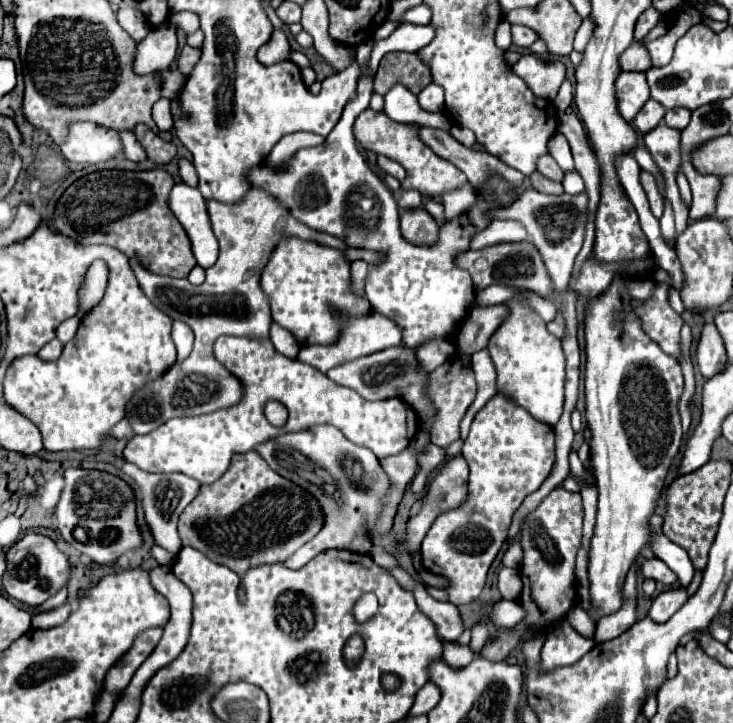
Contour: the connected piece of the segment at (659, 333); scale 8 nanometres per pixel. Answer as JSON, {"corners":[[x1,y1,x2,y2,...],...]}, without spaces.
{"corners":[[654,291,650,299,634,309,634,313,640,319,642,331,656,341,666,355,672,355,676,361,680,361,680,327,684,321,670,307,668,295,664,291]]}

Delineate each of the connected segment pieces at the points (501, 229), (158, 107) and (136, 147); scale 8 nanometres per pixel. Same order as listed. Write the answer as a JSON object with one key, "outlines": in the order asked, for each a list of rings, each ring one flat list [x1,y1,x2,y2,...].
{"outlines":[[[494,219,488,229,480,231,472,239,472,249,482,249,482,247,488,247,488,245,504,243,504,241,524,241,524,239,526,239,526,229,520,221]],[[158,99,152,109,152,117,158,125,160,131,170,131,172,129,172,113,170,113,170,101,168,99]],[[118,131,120,133,120,141,122,141,122,155,130,161,146,161,146,153,140,147,140,143,136,141,134,133,130,131]]]}

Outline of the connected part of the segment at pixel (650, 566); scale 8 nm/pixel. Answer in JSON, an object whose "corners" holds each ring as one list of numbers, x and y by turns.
{"corners":[[644,559,640,573,644,579,654,579,664,585,674,585,674,581,676,581,676,577,674,577,674,573,670,573,668,565,658,559]]}

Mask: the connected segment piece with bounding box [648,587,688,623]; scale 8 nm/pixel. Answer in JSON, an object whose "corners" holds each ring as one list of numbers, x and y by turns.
{"corners":[[674,587,672,591,664,591,664,593,660,593,660,595,654,599,648,617,650,617,652,621,656,621,656,623,666,623,666,621,670,619,670,615,674,615,686,599,688,599,686,589]]}

